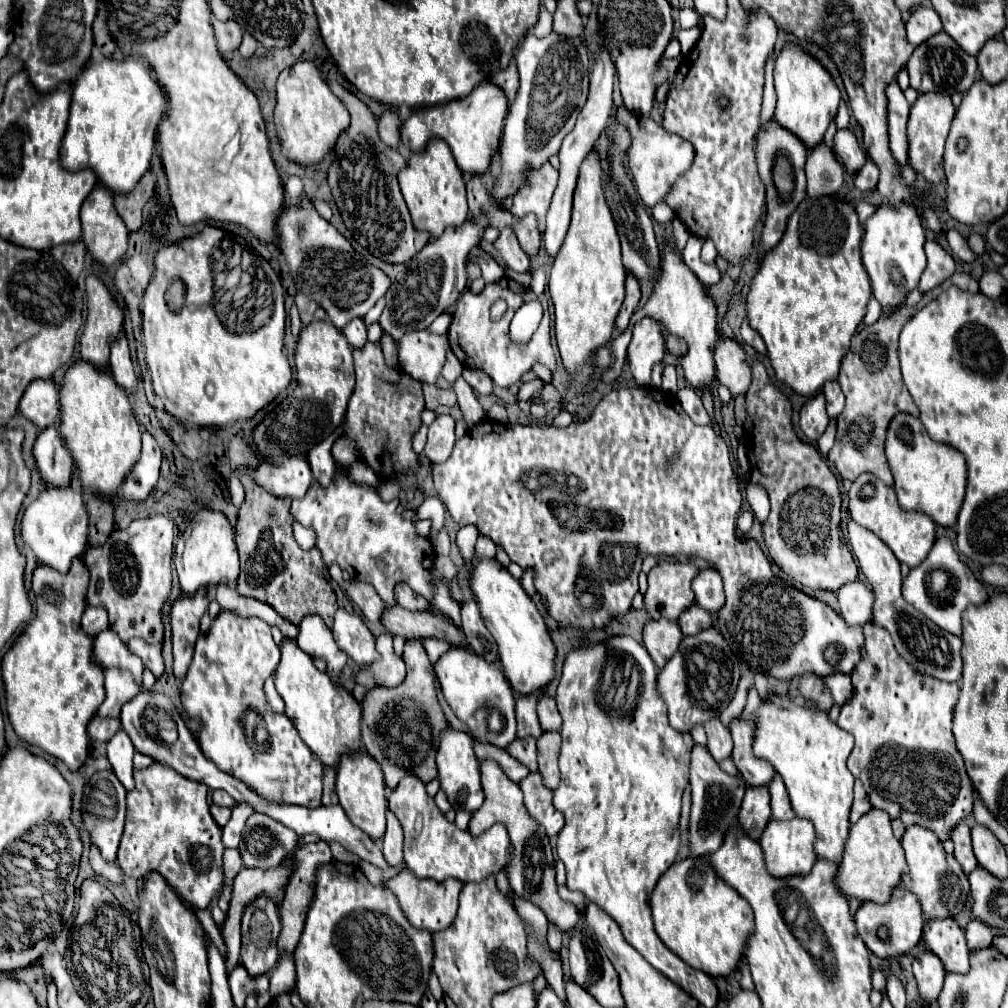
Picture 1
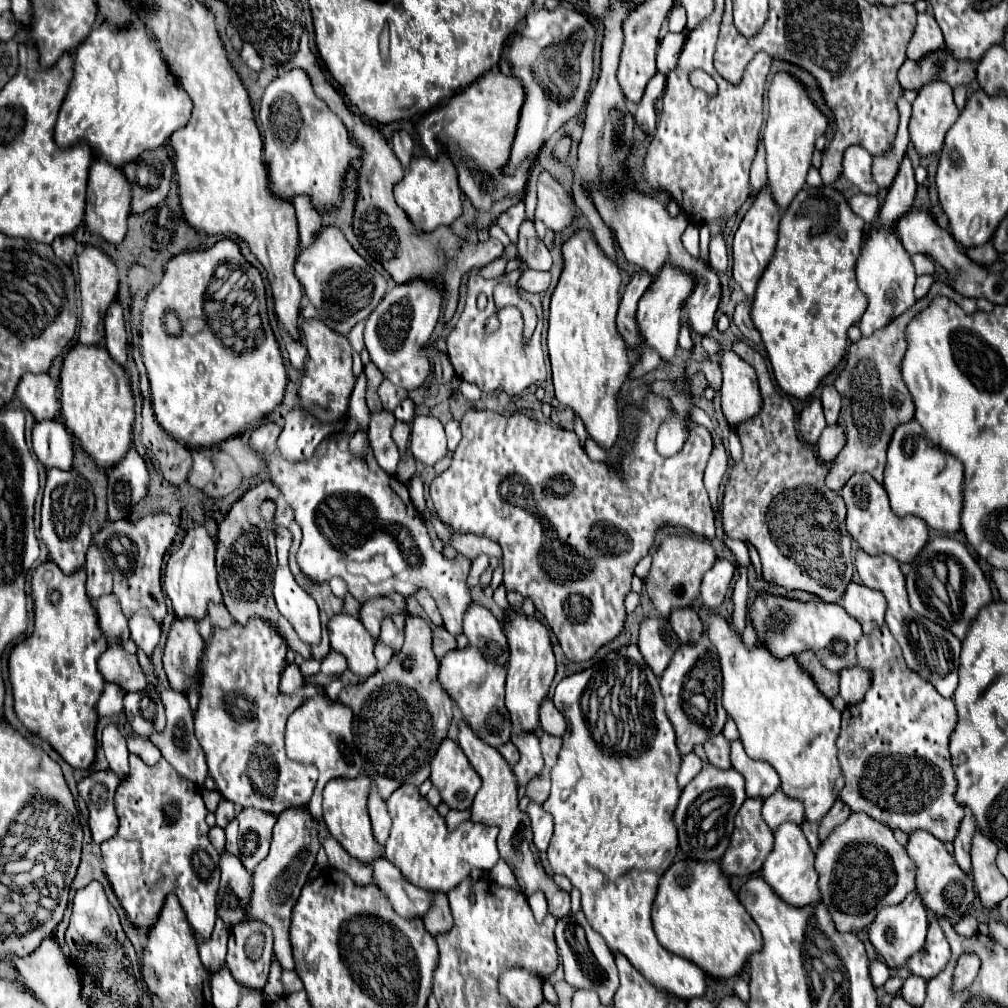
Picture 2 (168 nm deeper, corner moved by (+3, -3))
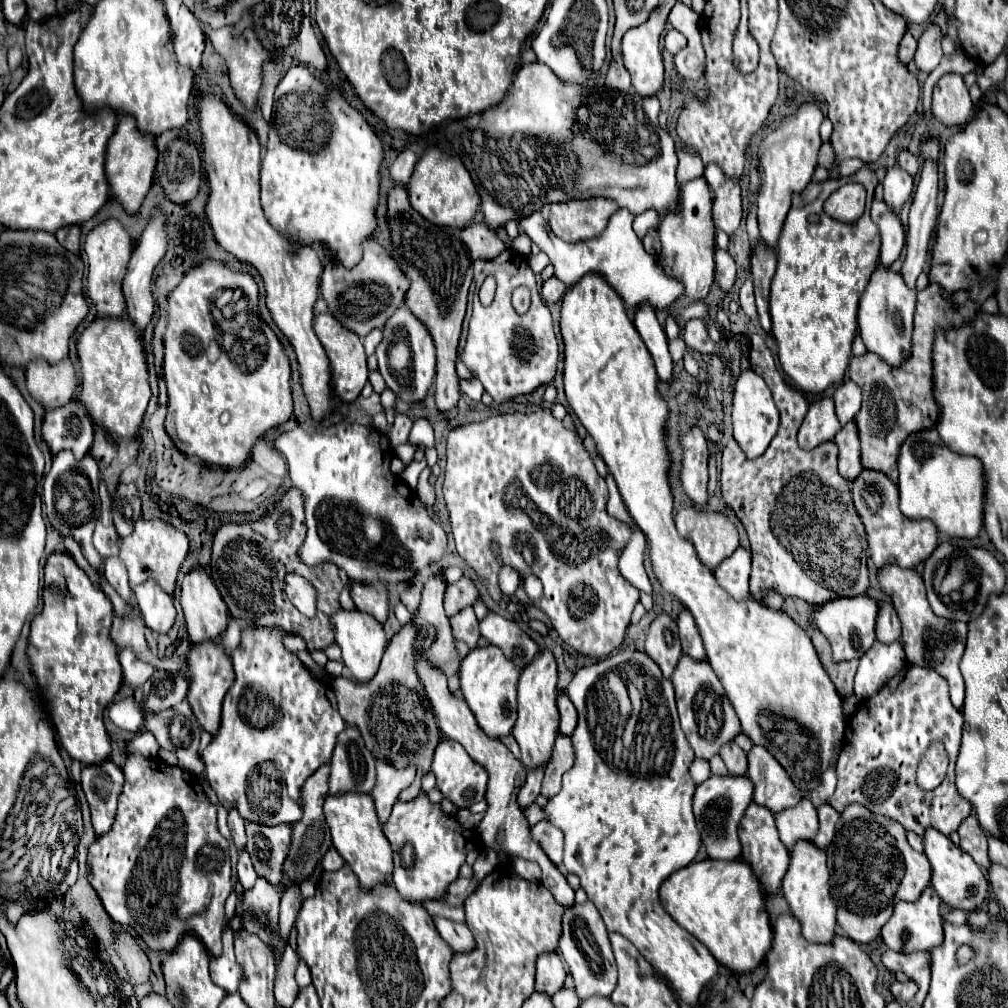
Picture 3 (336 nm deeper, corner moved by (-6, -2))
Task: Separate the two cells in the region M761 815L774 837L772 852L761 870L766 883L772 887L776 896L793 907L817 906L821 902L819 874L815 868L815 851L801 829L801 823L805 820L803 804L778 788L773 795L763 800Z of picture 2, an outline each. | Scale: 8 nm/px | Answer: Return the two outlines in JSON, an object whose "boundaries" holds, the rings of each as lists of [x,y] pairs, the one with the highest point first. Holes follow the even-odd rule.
{"boundaries":[[[[778,788],[773,795],[763,800],[761,815],[770,830],[776,831],[783,823],[794,823],[801,826],[805,820],[804,806],[799,799],[792,799]]],[[[783,823],[773,831],[774,843],[772,852],[761,870],[766,883],[772,887],[774,894],[793,907],[817,906],[821,902],[819,874],[815,868],[815,851],[807,841],[801,826],[794,823]]]]}

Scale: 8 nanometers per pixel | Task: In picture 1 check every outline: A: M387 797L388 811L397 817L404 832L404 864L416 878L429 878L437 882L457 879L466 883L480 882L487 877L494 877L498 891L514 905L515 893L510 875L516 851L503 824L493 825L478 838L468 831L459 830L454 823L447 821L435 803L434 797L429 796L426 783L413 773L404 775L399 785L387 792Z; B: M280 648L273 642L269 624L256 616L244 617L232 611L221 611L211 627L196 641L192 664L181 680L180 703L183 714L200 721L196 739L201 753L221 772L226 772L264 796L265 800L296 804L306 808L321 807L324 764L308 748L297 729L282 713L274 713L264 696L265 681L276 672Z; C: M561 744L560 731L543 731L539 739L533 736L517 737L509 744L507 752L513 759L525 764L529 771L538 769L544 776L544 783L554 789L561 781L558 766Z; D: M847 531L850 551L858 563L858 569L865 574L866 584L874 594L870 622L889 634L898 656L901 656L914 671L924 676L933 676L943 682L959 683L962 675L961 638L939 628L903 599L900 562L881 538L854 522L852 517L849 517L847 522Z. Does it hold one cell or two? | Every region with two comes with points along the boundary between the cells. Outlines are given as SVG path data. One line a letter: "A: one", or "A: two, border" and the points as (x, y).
A: two, border (510, 843), (507, 859), (495, 877)
B: one
C: two, border (537, 739), (537, 754), (538, 768)
D: one

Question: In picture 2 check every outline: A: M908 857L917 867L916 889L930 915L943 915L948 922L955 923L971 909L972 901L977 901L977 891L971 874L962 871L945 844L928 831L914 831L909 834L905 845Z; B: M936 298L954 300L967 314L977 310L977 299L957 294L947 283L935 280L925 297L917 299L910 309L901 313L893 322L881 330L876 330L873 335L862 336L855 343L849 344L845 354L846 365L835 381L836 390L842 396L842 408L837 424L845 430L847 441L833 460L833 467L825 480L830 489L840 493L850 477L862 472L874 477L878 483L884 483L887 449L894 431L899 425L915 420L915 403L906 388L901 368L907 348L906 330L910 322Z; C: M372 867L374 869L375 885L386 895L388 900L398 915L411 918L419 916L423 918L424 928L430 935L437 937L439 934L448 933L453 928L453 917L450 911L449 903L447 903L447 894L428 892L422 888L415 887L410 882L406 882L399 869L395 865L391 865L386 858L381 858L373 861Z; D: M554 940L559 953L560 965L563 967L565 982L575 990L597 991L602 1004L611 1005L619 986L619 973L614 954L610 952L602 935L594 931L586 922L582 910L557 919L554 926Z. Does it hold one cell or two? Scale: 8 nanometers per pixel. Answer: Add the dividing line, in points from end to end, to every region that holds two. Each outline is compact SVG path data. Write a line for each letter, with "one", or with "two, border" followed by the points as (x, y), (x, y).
A: one
B: one
C: two, border (435, 894), (432, 905), (423, 917)
D: one

